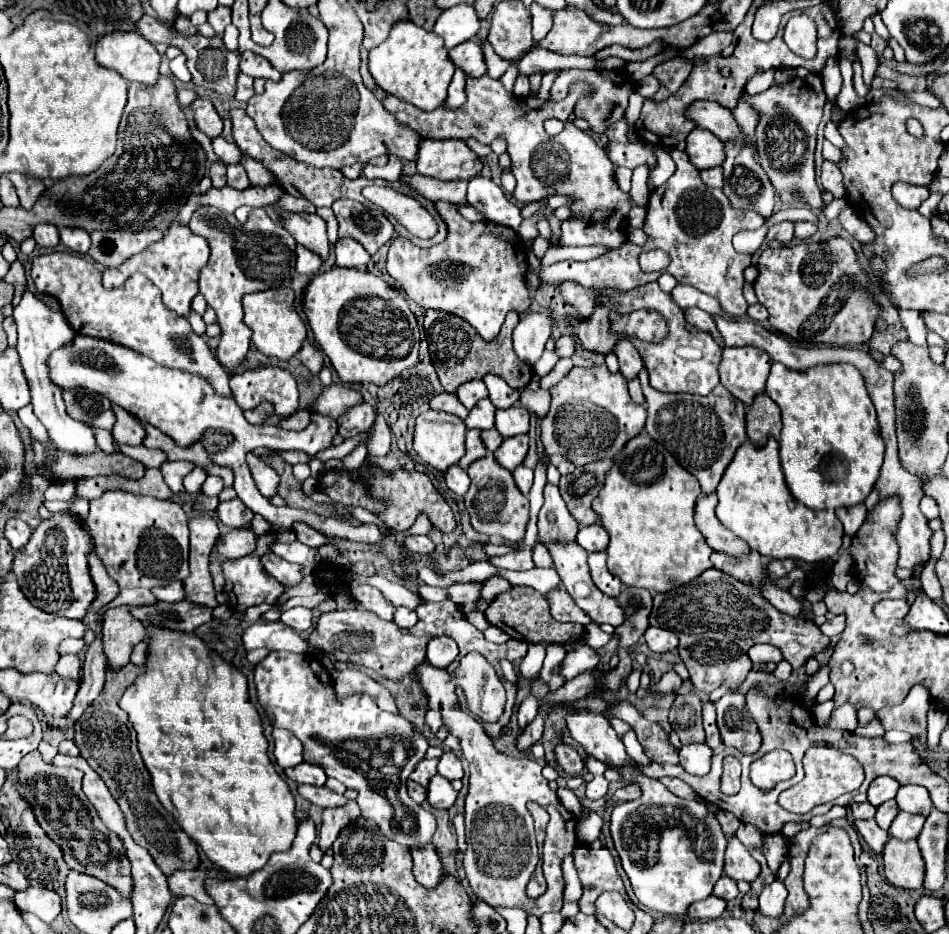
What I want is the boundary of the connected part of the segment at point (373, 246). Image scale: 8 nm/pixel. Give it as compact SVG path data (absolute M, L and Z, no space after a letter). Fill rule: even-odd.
M349 199L335 201L331 209L339 221L339 237L351 237L359 241L369 255L385 245L395 233L391 221L379 209Z

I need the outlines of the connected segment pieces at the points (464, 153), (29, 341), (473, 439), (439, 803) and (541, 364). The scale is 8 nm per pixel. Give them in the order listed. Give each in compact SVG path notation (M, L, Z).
M421 139L417 153L417 173L441 181L471 179L483 169L479 157L465 141Z
M27 289L21 297L21 303L15 307L13 311L13 319L17 323L19 329L19 341L17 341L17 353L21 359L21 367L25 371L25 377L29 381L29 389L31 389L31 403L35 407L35 415L37 419L45 425L51 441L59 447L65 449L69 453L75 455L87 455L95 451L95 437L91 427L87 427L81 421L75 421L67 415L65 411L65 403L61 397L61 387L57 387L51 379L49 379L49 367L47 367L47 359L49 355L59 349L63 343L71 341L75 331L69 327L67 319L63 317L63 313L53 315L47 307L41 307L41 303L37 303L37 297Z
M469 429L469 431L467 431L467 453L465 453L465 457L459 461L459 465L461 465L463 469L467 469L473 461L483 459L485 455L487 455L487 449L485 449L485 445L481 443L479 431Z
M439 773L433 775L427 785L427 801L431 803L431 807L449 809L455 803L455 799L457 799L457 791L453 789L453 785Z
M545 351L545 353L541 355L541 359L535 363L535 373L537 373L539 377L543 377L547 371L551 371L551 369L555 367L557 361L559 361L559 355L557 355L555 351Z

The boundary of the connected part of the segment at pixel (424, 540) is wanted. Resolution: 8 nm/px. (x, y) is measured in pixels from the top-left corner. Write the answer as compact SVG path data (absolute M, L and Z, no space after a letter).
M407 535L405 537L405 545L425 557L431 557L433 551L435 551L435 545L433 541L427 537L427 535Z

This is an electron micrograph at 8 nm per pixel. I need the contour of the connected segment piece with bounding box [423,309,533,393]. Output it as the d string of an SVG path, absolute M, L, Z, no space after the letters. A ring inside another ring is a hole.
M425 309L423 329L427 335L431 361L433 361L433 367L439 375L443 389L447 393L455 393L459 385L463 385L471 379L483 379L483 375L487 375L487 373L503 377L507 381L507 385L513 389L525 389L533 377L533 367L519 361L519 357L513 355L511 333L517 323L519 323L519 315L515 311L511 311L501 327L501 333L493 341L483 341L483 337L465 319L445 313L445 311ZM519 373L521 373L521 377L519 377Z

